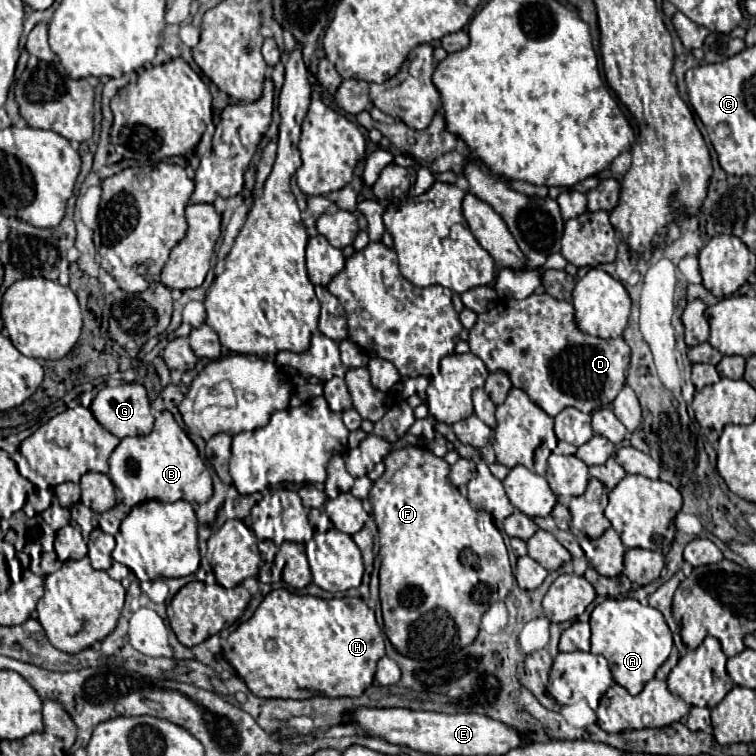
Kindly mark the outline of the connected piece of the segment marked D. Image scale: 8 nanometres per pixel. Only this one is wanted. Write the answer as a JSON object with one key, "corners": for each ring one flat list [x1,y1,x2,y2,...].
{"corners":[[549,293,529,295,527,299,509,299,497,303,493,309,477,317,475,327,469,331,469,349,473,355,485,363,485,367,495,373,503,371,509,375,513,387,523,387,525,393,529,387,529,399,539,405,547,415,555,417,565,407,575,407,583,413,593,413,601,407,609,407,615,395,625,385,625,373,629,367,629,345,617,339,601,339,587,333,581,333,573,323,573,305,563,299,555,299]]}

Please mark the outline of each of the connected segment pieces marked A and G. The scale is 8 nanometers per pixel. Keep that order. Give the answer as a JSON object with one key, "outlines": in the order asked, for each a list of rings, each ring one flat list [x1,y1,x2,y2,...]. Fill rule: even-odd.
{"outlines":[[[605,599,591,613,591,653,603,655,609,661,611,675,615,683,625,687,631,695,639,695,655,671,667,661,673,639,671,631,663,619,663,613,641,605,635,599]],[[119,383,115,387,105,387,97,393,89,409,95,415,95,419,119,439,129,435,147,435,153,429,153,415,147,399,147,391,141,383]]]}

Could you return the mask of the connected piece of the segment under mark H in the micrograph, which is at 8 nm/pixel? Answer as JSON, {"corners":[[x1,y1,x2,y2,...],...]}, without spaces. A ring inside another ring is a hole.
{"corners":[[285,589,267,593,253,617,229,635,223,649,249,691,265,699,287,699,293,689,319,691,327,697,359,697,373,683,375,665,385,654,383,629,363,599,321,599,285,593],[267,639,273,639,277,649,267,651]]}

